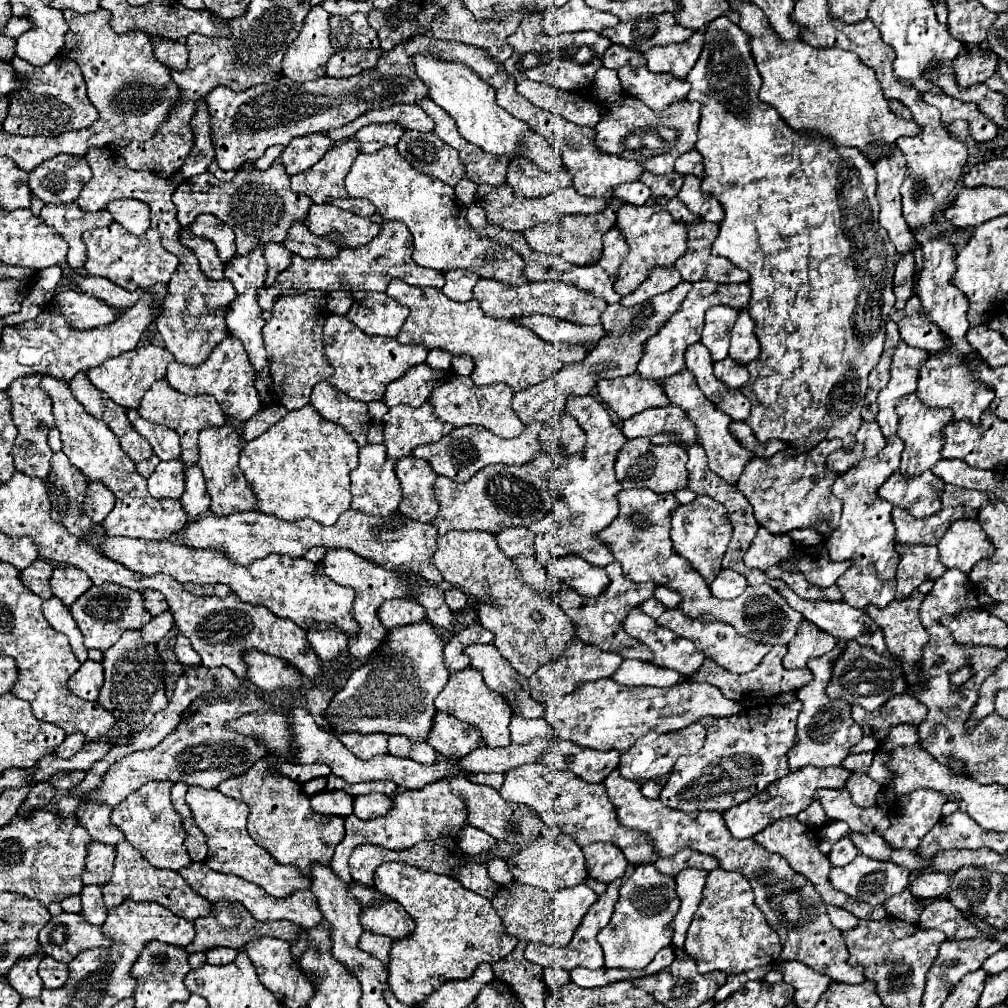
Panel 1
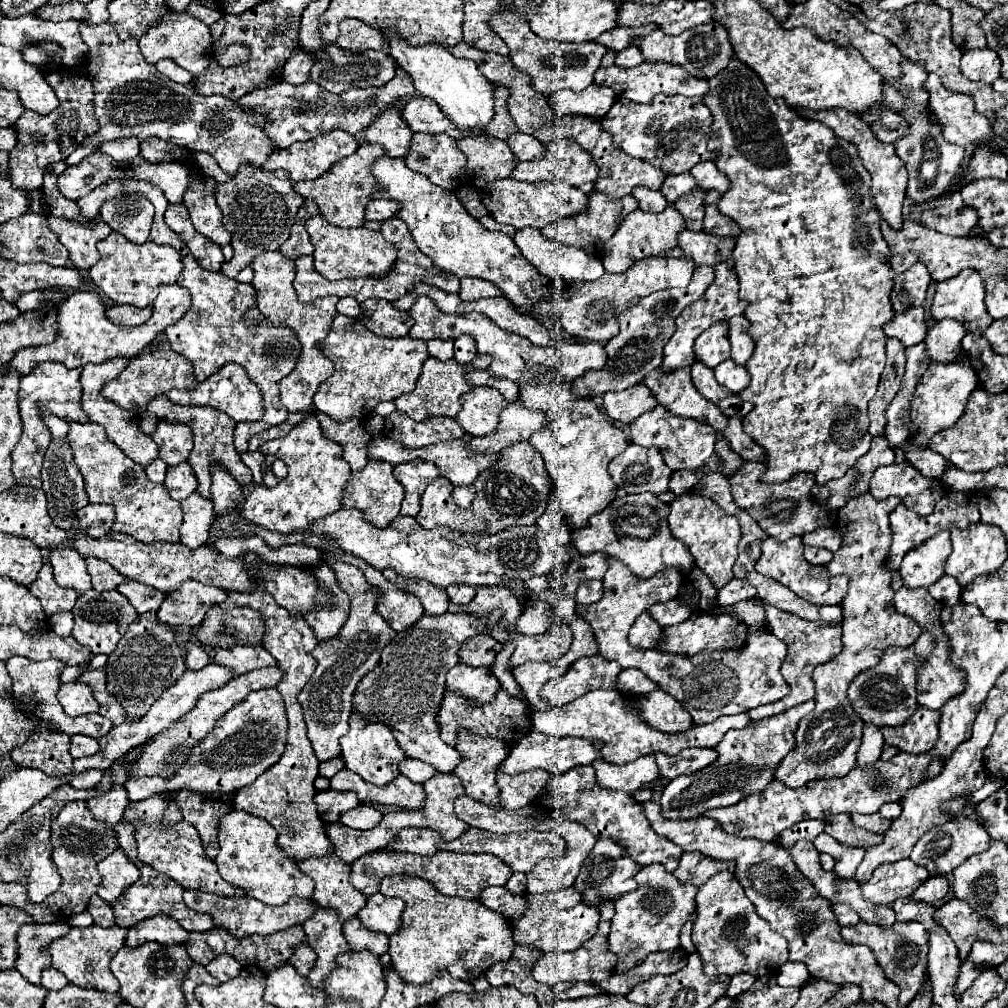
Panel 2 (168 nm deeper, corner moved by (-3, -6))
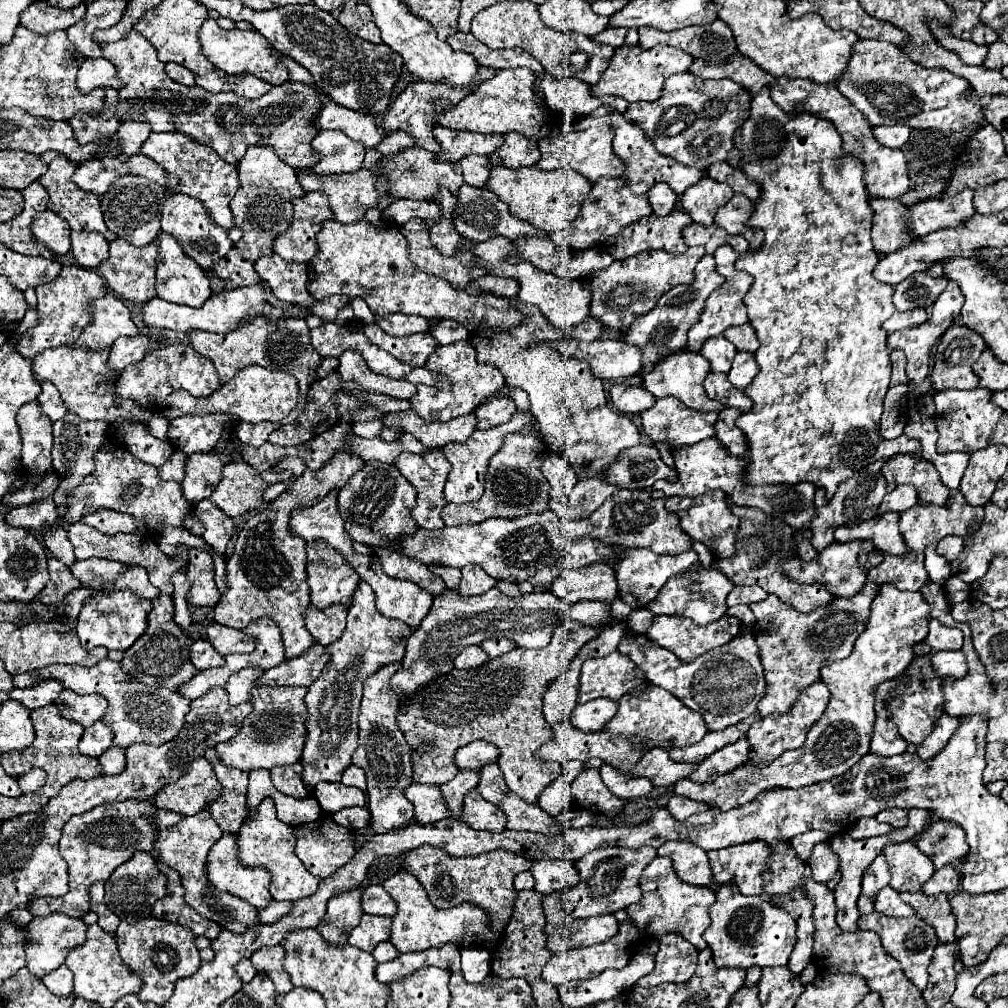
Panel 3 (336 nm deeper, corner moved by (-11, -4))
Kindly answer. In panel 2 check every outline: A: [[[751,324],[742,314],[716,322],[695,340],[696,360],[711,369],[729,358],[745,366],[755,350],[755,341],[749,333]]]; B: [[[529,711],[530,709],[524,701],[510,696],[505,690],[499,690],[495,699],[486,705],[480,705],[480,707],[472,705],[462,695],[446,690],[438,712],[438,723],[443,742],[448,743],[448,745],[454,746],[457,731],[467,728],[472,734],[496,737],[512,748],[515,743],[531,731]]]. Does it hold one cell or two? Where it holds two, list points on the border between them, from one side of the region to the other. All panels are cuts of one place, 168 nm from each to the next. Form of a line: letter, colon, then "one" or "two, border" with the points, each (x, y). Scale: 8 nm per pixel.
A: two, border (728, 320), (727, 337), (730, 346), (730, 357)
B: one

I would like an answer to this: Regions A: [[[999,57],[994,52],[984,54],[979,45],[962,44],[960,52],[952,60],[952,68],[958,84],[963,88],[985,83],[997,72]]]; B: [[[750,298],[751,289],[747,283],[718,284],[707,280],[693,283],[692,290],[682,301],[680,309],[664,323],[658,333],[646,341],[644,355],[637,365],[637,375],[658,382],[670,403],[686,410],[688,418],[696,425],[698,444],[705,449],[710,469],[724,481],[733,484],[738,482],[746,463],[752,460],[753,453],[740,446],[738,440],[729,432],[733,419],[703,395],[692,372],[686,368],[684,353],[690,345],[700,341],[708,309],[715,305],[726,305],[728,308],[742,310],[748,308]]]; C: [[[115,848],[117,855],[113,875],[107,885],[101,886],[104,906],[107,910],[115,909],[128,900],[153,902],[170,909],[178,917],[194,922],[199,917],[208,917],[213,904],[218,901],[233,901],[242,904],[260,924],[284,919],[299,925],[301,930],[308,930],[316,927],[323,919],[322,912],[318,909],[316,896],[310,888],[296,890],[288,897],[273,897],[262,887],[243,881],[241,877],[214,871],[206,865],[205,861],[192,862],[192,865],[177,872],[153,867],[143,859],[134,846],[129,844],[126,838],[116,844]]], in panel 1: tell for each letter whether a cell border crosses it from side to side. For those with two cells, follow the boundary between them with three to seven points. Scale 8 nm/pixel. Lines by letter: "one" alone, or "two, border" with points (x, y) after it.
A: one
B: two, border (685, 368), (671, 374), (657, 381)
C: two, border (179, 872), (179, 875), (190, 888), (212, 904)

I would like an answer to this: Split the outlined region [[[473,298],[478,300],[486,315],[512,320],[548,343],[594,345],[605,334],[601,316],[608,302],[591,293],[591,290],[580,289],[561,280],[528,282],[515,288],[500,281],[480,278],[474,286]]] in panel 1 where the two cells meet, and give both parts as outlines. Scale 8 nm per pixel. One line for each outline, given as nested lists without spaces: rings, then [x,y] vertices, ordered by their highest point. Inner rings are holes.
[[[480,278],[474,286],[473,298],[478,300],[478,304],[486,315],[495,319],[511,320],[513,317],[540,314],[583,326],[601,324],[602,312],[609,305],[605,299],[591,293],[591,290],[580,289],[556,279],[528,282],[515,288],[500,281]]]
[[[532,314],[511,319],[517,325],[530,329],[543,341],[553,344],[572,343],[580,345],[594,345],[604,337],[602,324],[583,326],[563,321],[547,315]]]

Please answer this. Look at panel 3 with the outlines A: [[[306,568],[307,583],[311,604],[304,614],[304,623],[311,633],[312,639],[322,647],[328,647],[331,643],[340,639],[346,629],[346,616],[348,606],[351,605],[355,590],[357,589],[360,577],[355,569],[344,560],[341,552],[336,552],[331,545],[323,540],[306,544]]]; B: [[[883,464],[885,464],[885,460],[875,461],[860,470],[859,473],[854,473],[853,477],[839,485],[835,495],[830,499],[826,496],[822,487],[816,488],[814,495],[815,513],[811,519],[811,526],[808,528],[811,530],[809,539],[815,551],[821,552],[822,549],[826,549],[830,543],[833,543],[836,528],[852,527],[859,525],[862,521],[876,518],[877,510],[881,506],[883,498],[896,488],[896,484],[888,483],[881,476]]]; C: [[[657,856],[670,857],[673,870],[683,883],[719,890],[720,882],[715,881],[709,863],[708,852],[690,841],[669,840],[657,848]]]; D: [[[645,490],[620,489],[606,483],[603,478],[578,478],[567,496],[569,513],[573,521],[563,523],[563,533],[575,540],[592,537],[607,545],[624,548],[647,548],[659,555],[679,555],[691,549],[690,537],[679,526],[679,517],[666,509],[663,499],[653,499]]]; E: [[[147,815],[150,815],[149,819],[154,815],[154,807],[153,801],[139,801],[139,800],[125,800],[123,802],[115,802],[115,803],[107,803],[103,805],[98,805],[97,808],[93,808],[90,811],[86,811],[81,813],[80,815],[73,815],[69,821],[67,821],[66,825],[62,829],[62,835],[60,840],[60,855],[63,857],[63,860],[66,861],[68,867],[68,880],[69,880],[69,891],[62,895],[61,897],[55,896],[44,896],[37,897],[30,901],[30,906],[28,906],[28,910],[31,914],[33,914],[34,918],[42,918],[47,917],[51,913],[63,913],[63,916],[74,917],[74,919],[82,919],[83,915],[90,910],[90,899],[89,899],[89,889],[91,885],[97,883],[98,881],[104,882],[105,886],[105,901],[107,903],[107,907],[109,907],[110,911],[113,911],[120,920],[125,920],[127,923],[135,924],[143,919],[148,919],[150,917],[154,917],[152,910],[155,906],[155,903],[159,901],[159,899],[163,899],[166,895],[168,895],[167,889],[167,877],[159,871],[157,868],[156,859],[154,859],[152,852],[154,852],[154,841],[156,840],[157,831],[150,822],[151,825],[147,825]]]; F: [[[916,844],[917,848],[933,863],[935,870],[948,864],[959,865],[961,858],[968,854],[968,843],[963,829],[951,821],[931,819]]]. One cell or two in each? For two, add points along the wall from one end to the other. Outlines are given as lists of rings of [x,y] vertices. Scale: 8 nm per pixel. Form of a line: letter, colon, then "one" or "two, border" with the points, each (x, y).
A: two, border (311, 604), (316, 608), (324, 608), (331, 603), (341, 603), (346, 607)
B: one
C: one
D: two, border (620, 490), (612, 493), (587, 516), (573, 520)
E: two, border (151, 853), (147, 851), (135, 852), (103, 881)
F: one

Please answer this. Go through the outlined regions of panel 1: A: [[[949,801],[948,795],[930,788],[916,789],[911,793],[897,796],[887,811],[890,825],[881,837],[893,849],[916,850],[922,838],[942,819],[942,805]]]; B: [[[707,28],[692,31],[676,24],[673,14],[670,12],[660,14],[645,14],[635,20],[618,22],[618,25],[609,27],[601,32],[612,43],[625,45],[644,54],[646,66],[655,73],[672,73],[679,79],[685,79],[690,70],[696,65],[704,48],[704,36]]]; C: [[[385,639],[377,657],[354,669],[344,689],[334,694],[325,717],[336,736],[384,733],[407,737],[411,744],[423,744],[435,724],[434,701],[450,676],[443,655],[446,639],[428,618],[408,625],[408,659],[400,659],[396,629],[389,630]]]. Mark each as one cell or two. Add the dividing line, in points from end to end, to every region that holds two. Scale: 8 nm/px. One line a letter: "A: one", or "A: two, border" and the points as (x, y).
A: one
B: two, border (692, 31), (685, 40), (651, 46), (642, 53)
C: one

